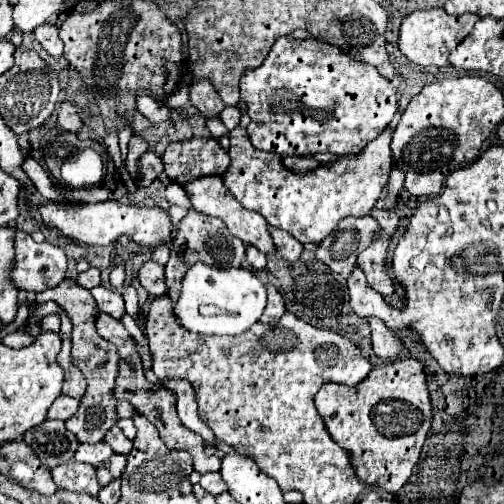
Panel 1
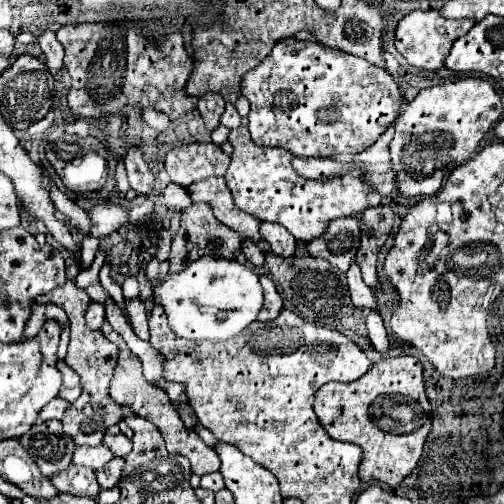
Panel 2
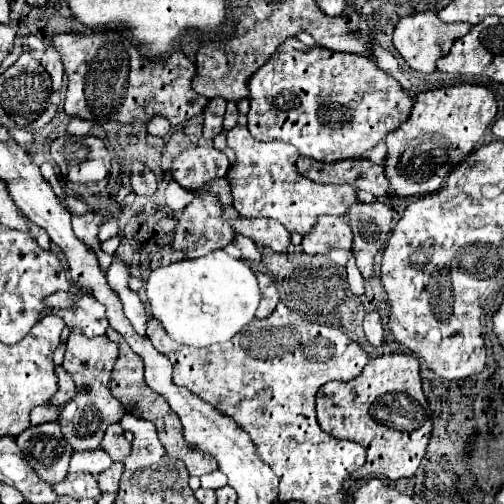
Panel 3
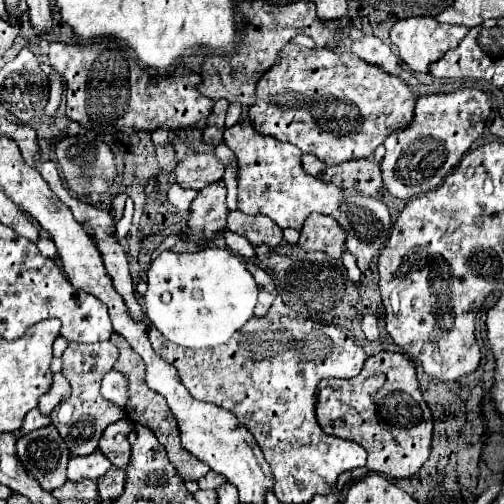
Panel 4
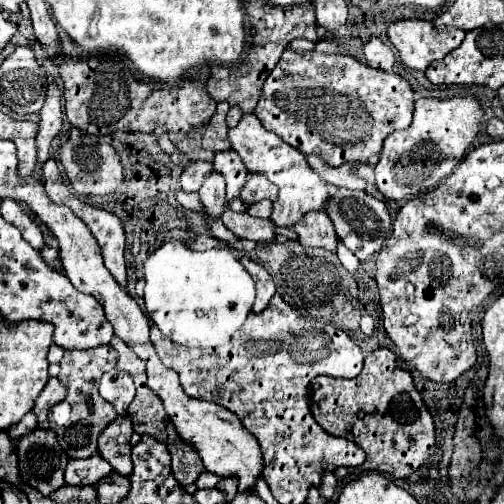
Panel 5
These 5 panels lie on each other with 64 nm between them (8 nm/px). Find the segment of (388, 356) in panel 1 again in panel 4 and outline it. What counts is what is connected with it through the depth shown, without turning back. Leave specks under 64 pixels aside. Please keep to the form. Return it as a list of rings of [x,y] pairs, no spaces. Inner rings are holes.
[[[364,318],[362,320],[362,330],[364,330],[368,340],[378,340],[380,338],[380,334],[378,334],[378,320],[376,318]]]

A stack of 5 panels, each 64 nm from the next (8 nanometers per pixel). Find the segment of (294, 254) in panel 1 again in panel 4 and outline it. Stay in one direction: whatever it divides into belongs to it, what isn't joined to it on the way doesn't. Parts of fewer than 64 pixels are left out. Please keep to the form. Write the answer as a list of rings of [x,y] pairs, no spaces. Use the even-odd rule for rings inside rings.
[[[238,210],[228,214],[228,230],[242,234],[254,246],[266,244],[270,248],[276,248],[284,240],[284,232],[268,216],[246,216]]]

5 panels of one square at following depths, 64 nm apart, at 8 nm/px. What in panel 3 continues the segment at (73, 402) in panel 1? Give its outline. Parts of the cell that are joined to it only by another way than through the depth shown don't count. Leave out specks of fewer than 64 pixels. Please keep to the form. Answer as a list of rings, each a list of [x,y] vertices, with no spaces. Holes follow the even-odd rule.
[[[44,404],[32,410],[32,424],[42,424],[42,422],[50,422],[58,418],[58,406],[52,404]]]

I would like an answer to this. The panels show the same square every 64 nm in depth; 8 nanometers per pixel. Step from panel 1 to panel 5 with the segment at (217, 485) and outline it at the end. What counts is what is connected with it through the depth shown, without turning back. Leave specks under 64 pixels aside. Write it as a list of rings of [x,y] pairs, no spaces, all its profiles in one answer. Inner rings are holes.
[[[204,472],[200,474],[200,478],[196,480],[196,486],[198,488],[216,488],[216,484],[220,482],[220,476],[212,474],[212,472]]]

